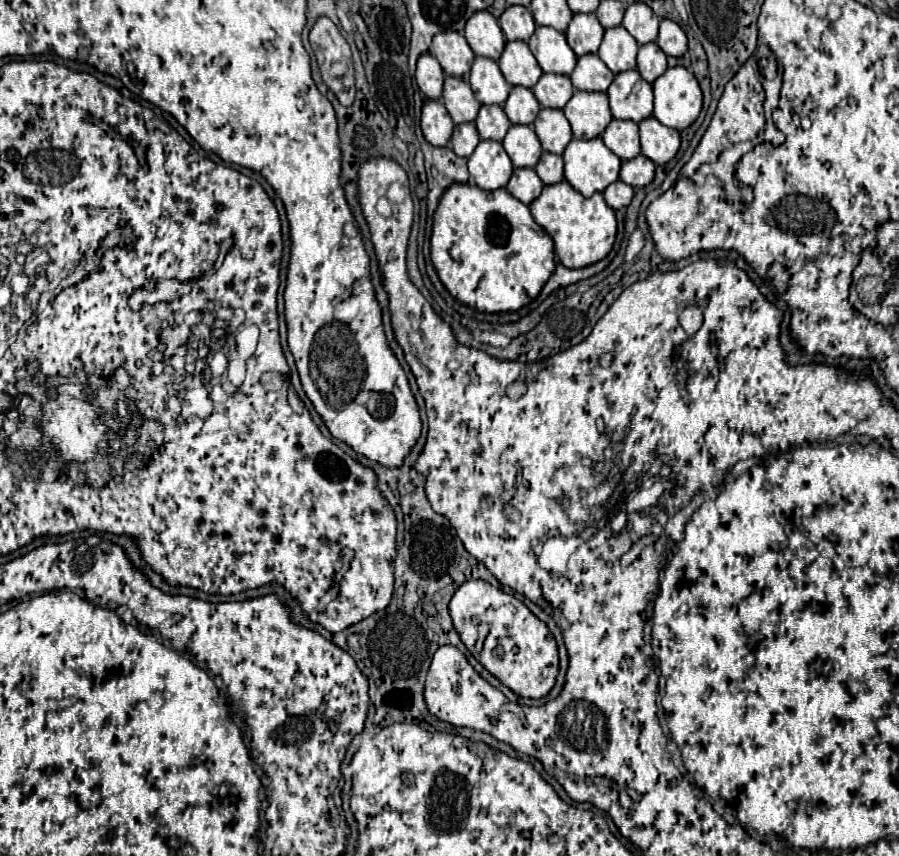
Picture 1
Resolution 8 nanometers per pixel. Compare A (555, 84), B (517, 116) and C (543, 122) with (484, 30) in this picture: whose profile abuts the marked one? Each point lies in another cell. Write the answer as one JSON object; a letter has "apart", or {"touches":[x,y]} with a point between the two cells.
{"A":"apart","B":"apart","C":"apart"}

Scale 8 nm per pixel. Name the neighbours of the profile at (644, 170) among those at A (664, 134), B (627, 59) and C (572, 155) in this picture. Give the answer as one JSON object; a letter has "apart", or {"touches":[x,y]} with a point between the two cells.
{"A":{"touches":[649,159]},"B":"apart","C":{"touches":[620,170]}}

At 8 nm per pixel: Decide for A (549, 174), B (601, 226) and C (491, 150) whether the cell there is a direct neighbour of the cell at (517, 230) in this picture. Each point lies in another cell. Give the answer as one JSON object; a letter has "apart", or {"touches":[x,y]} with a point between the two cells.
{"A":"apart","B":{"touches":[544,231]},"C":{"touches":[485,189]}}

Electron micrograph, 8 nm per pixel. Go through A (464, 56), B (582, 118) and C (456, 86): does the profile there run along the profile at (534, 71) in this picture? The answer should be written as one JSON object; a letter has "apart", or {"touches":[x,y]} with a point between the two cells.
{"A":"apart","B":"apart","C":"apart"}

